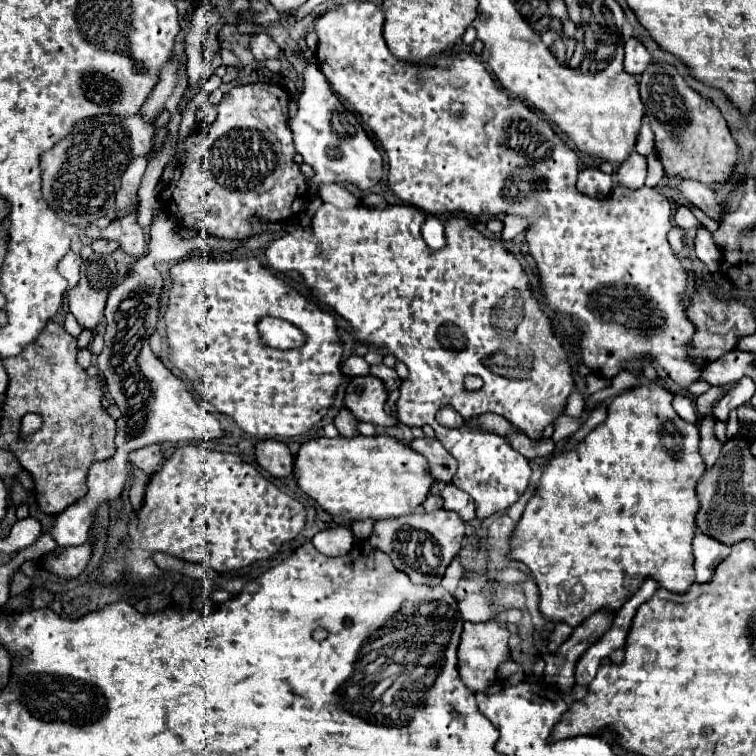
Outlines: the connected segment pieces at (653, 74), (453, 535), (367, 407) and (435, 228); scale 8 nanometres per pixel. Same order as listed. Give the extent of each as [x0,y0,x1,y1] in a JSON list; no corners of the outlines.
[[640,64,738,190],[368,508,466,586],[344,374,398,428],[422,216,446,250]]

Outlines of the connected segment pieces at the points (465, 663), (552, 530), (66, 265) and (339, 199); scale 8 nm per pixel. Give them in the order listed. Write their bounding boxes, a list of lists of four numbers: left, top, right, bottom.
[[458,622,510,692],[508,382,706,628],[58,252,82,286],[318,184,360,208]]

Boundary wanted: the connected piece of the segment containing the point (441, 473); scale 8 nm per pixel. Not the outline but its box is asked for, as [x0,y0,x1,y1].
[410,438,458,482]

